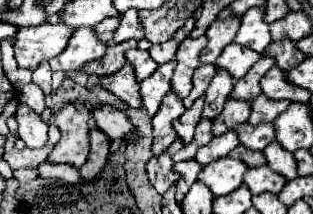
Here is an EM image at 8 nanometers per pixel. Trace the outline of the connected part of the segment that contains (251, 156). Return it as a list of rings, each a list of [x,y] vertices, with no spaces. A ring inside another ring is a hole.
[[[238,145],[238,147],[230,153],[230,157],[236,157],[236,159],[244,161],[248,167],[260,167],[260,165],[264,165],[264,163],[266,163],[266,157],[264,157],[264,153],[262,153],[262,151],[244,149],[242,145]]]

